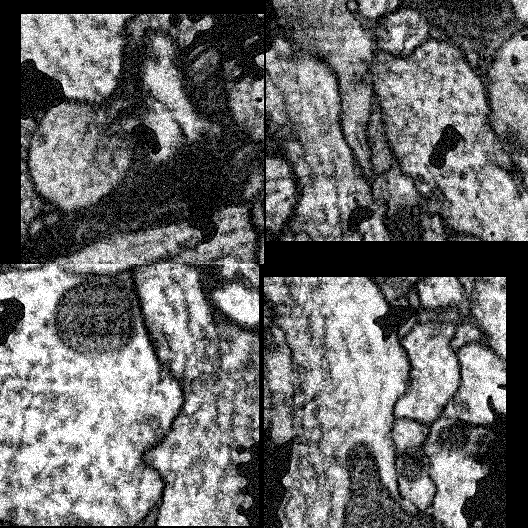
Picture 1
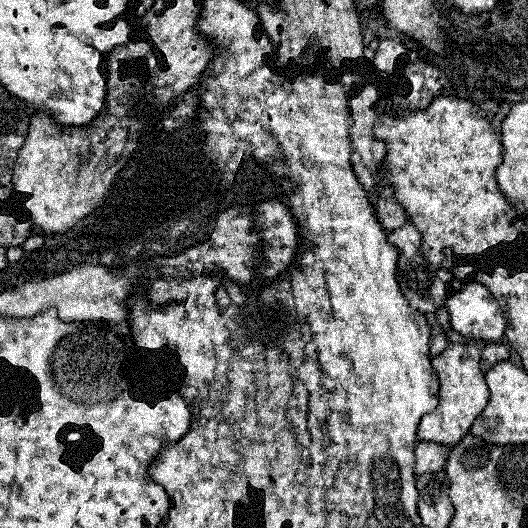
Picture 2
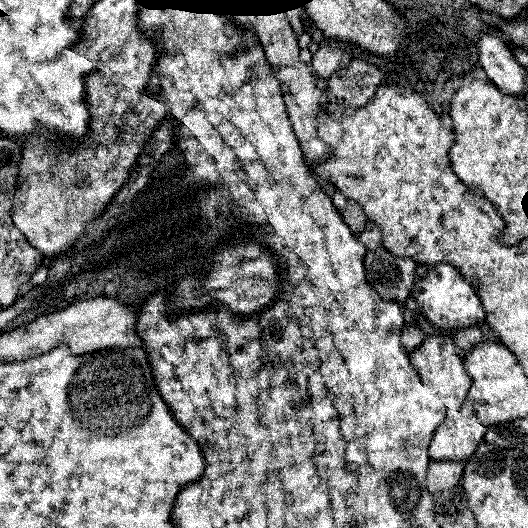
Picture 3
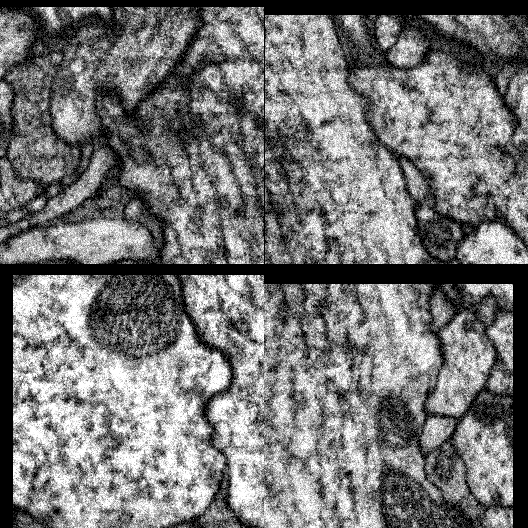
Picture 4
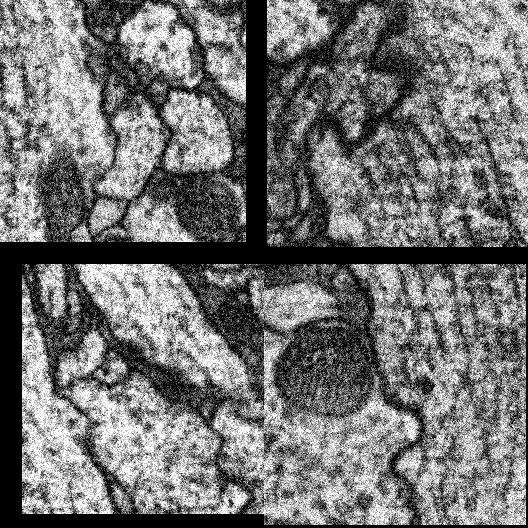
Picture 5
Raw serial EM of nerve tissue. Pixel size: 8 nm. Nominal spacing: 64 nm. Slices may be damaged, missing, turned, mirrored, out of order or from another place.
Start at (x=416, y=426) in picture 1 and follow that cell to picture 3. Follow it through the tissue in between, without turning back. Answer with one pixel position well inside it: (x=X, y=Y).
(x=442, y=475)

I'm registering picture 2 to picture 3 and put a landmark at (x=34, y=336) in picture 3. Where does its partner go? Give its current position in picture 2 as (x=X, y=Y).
(x=20, y=300)

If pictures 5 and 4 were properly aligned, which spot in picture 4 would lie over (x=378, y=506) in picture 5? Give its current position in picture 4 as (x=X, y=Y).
(x=190, y=448)

